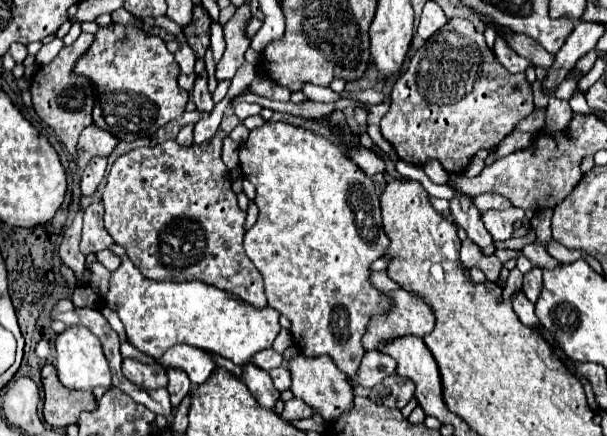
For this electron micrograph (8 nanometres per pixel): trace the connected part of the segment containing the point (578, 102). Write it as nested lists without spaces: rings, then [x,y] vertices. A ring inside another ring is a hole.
[[[576,90],[576,92],[572,94],[570,106],[572,106],[574,112],[580,112],[580,114],[588,114],[588,112],[590,112],[590,106],[586,104],[586,94],[580,92],[580,90]]]

